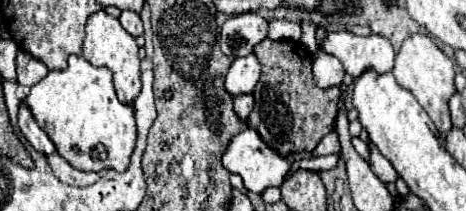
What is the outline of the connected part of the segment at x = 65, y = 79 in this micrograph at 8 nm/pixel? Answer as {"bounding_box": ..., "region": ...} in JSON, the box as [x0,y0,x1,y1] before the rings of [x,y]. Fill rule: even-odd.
{"bounding_box":[26,55,136,173],"region":[[[72,55],[68,59],[68,69],[50,71],[42,81],[30,87],[26,105],[38,125],[50,133],[60,157],[64,157],[74,169],[114,169],[122,173],[130,167],[130,155],[136,145],[134,105],[118,101],[110,69],[94,67],[84,57]]]}

